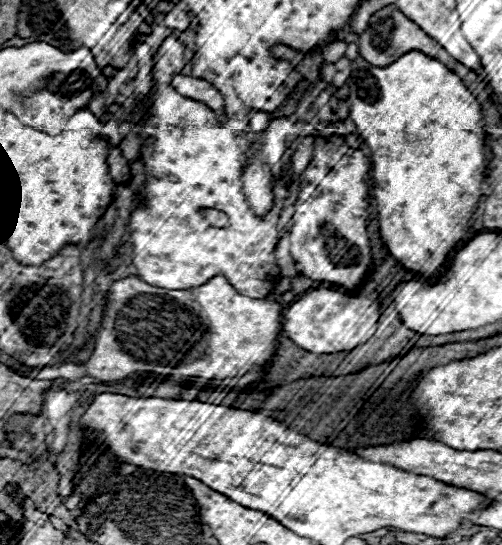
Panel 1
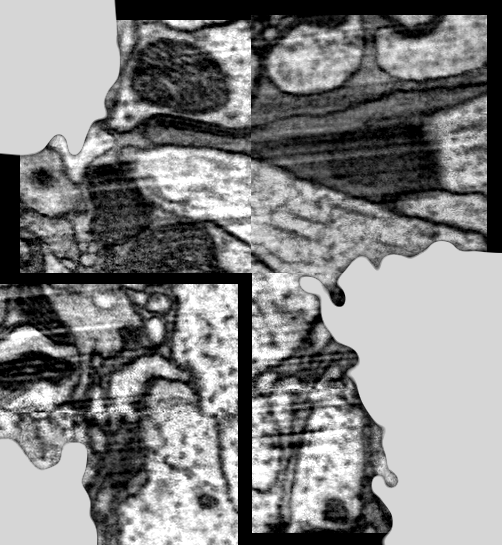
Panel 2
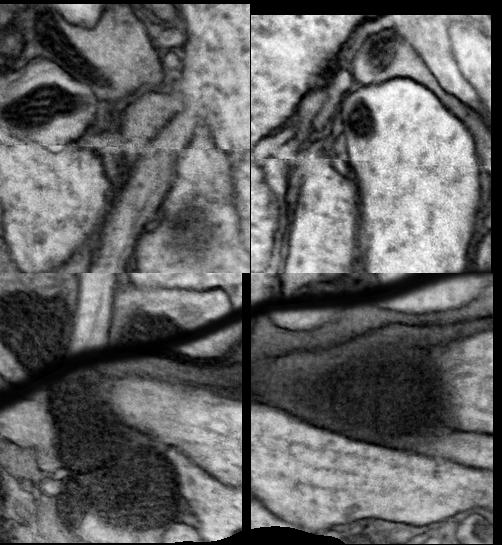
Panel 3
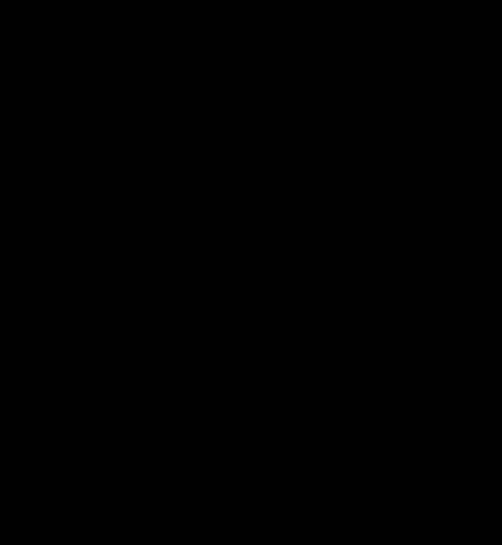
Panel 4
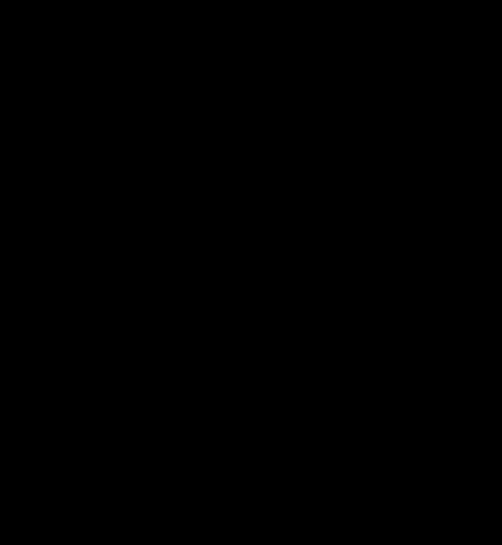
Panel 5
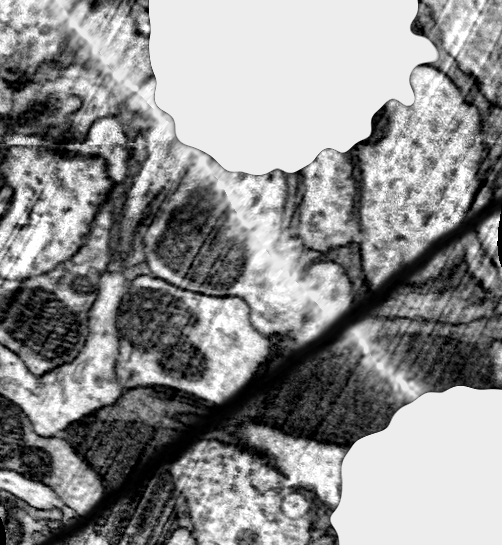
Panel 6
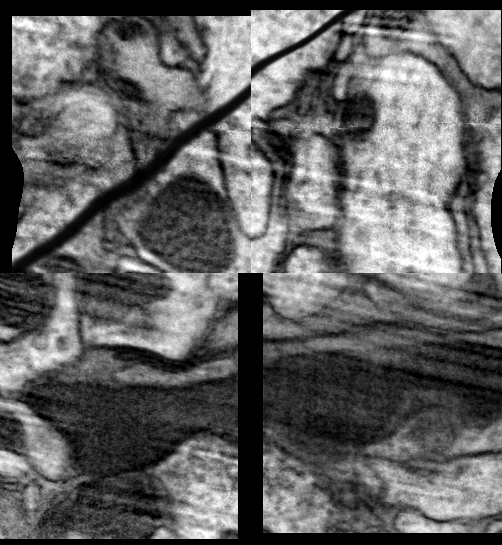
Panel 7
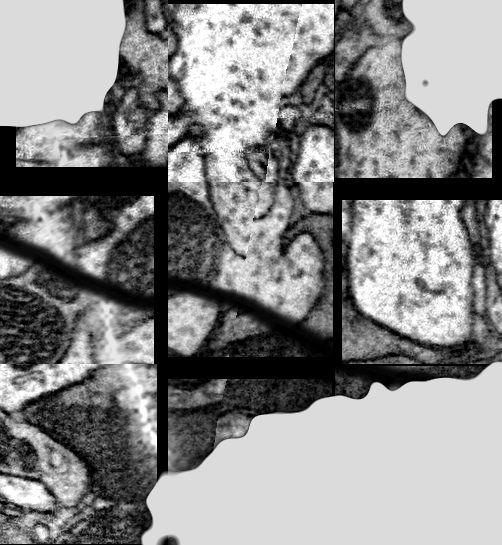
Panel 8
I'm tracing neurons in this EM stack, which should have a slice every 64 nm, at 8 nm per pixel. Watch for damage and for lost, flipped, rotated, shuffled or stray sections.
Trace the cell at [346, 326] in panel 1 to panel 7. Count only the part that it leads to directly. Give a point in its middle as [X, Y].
[187, 227]

